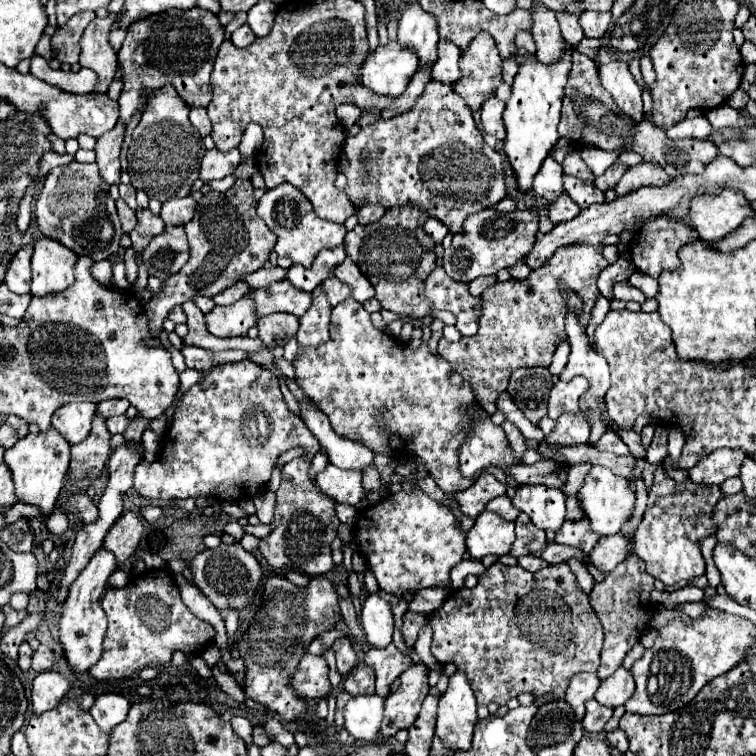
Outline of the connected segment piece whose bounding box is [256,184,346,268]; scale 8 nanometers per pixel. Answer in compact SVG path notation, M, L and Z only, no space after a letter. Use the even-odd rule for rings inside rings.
M280 184L280 186L268 190L260 198L256 212L266 222L270 232L276 234L274 252L278 256L290 258L294 264L302 264L304 268L312 266L316 254L322 248L336 248L344 242L344 236L346 236L344 224L336 224L336 222L318 218L312 210L312 204L306 200L306 196L292 184Z

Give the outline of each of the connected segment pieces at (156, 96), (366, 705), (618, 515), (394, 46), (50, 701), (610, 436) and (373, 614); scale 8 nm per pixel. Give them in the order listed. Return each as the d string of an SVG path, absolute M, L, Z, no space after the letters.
M164 84L148 100L140 124L132 134L128 148L128 174L136 190L146 192L150 198L166 202L174 196L188 196L192 184L198 180L200 160L206 154L202 136L192 128L188 120L190 106L180 100L172 84Z
M356 696L350 698L344 708L344 728L362 742L374 742L378 738L378 728L384 716L384 698Z
M592 466L592 470L588 472L576 498L578 498L578 504L584 512L584 516L590 520L590 530L596 532L598 536L618 534L620 526L630 518L632 508L634 508L634 500L636 500L634 492L628 486L628 480L618 478L612 470L608 470L604 466Z
M398 42L378 46L362 64L362 84L378 96L398 98L418 70L414 52L402 50Z
M42 672L34 678L32 684L32 710L34 714L42 714L64 698L70 690L70 684L58 672Z
M606 432L598 442L596 442L596 448L598 450L606 450L606 452L612 452L616 456L628 456L628 446L618 438L616 432Z
M370 594L364 602L362 628L372 648L386 648L392 642L394 618L390 612L390 604L384 602L378 594Z

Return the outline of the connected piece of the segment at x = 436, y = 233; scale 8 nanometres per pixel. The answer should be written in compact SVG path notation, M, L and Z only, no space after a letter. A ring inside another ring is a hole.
M430 218L430 220L426 222L424 230L432 236L432 240L434 240L436 244L440 244L440 242L442 242L442 238L446 236L446 232L448 232L448 228L446 228L444 224L440 224L440 220L434 220L434 218Z

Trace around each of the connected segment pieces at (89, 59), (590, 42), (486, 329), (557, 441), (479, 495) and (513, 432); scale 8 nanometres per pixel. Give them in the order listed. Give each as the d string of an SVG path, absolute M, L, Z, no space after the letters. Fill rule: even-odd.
M108 14L106 18L94 18L86 26L86 30L80 38L80 48L82 48L80 66L90 68L98 76L98 82L96 82L92 94L106 94L108 86L116 74L118 58L108 42L108 34L110 34L114 20L116 20L116 14Z
M584 38L582 42L578 42L576 44L576 50L580 52L580 54L586 54L586 56L596 56L596 48L600 46L600 40L596 40L596 38Z
M600 244L598 246L568 246L568 248L560 248L560 252L556 252L556 256L552 256L542 268L534 270L528 280L508 280L508 282L500 282L494 284L490 288L484 290L482 298L482 314L480 314L480 322L478 322L478 332L476 336L462 336L458 342L448 342L446 338L440 340L438 346L438 354L450 362L450 366L474 388L476 398L480 402L480 406L492 414L496 412L496 400L502 392L506 392L508 388L508 380L510 374L518 368L532 368L532 366L544 366L548 368L554 356L554 350L560 342L566 340L566 332L564 332L564 318L566 318L566 298L562 294L562 290L572 290L584 304L584 312L580 314L580 324L582 328L588 326L588 320L592 316L592 308L600 296L598 288L596 288L596 280L598 274L608 266L608 262L604 260L604 256L600 254Z
M578 412L576 416L564 414L556 420L556 428L542 440L548 448L564 448L574 444L586 444L590 436L588 420L584 420L584 412Z
M484 472L476 478L476 482L462 492L454 492L448 494L448 498L452 498L454 502L460 504L460 512L468 518L476 518L490 500L504 496L506 494L506 484L498 482L492 474Z
M504 422L502 424L502 428L504 428L504 432L506 432L506 438L508 438L508 442L510 442L510 446L512 446L512 450L516 452L516 458L522 458L522 454L526 452L526 438L518 432L518 428L514 426L514 424L510 424L510 422Z

